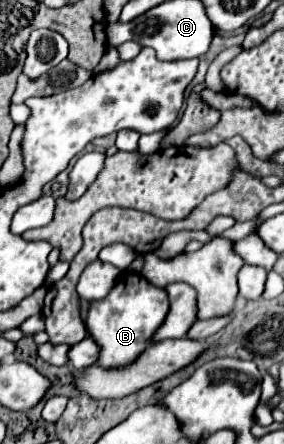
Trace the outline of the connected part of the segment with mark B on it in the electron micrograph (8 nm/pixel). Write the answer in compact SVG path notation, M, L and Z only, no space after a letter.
M121 271L109 295L105 299L93 301L87 309L85 327L89 337L99 345L99 359L95 365L103 369L119 369L131 365L137 355L141 355L145 347L153 343L153 335L163 325L167 313L169 297L165 289L151 285L141 273Z

